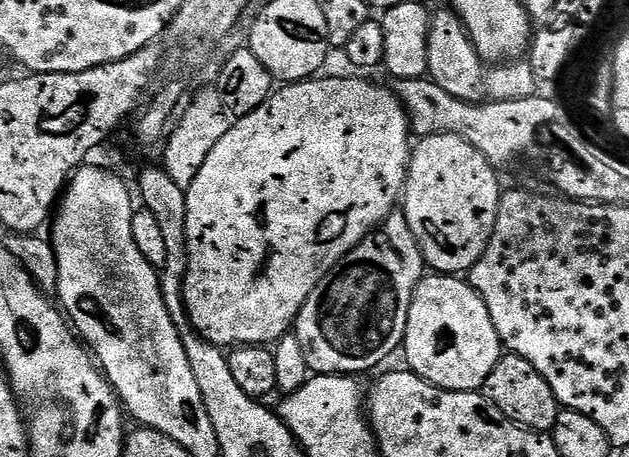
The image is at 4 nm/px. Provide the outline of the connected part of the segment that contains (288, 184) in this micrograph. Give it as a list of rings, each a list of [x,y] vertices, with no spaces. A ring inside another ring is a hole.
[[[328,76],[325,80],[320,79],[321,78],[301,80],[299,84],[284,84],[283,87],[281,87],[281,92],[280,89],[273,91],[272,95],[268,97],[268,101],[262,106],[258,106],[258,110],[254,110],[250,114],[239,117],[239,119],[229,127],[228,132],[222,134],[222,142],[218,142],[218,146],[214,146],[214,150],[210,150],[206,162],[202,162],[202,170],[198,170],[198,178],[194,178],[194,182],[190,182],[190,186],[186,190],[188,194],[186,198],[188,269],[186,270],[186,278],[184,279],[184,302],[186,304],[186,310],[188,311],[188,318],[191,320],[192,325],[194,325],[212,344],[219,346],[239,346],[242,344],[263,344],[265,346],[272,346],[275,345],[276,341],[282,339],[283,336],[289,335],[290,329],[295,325],[297,314],[302,310],[306,298],[310,298],[314,286],[318,286],[318,282],[322,282],[322,278],[325,274],[327,274],[340,259],[350,250],[354,250],[354,246],[358,246],[358,242],[362,242],[372,229],[377,228],[380,223],[394,211],[398,201],[401,199],[404,191],[404,179],[408,176],[408,159],[412,156],[412,149],[414,147],[414,140],[410,135],[408,111],[404,109],[403,102],[396,97],[396,93],[391,87],[383,88],[382,85],[375,84],[372,80],[359,80],[356,76]]]

